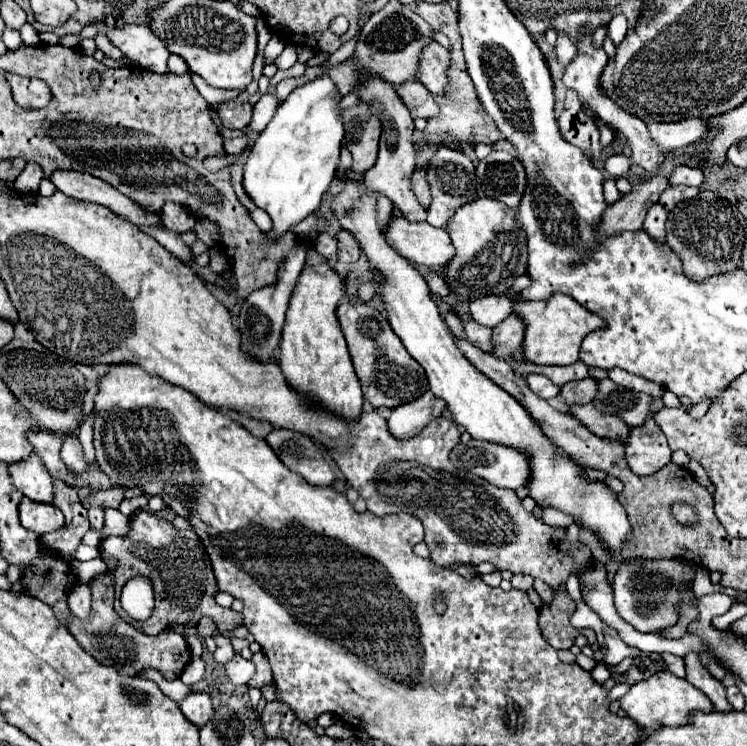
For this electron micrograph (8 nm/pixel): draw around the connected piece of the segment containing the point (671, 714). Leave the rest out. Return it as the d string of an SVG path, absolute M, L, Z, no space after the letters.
M659 671L649 675L643 681L637 681L629 687L627 695L623 695L619 699L621 709L639 725L639 727L661 727L661 725L669 725L669 727L677 727L677 725L685 725L687 723L687 713L697 709L697 711L713 711L711 701L707 701L707 697L693 685L689 685L685 679L675 677L669 671Z

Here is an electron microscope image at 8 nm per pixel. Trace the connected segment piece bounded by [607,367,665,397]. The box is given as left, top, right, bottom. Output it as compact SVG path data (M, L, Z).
M619 367L609 369L607 375L609 375L611 381L615 381L615 383L619 383L619 385L629 387L629 389L639 391L639 393L645 393L645 395L651 395L651 397L661 397L661 395L665 393L665 387L661 387L661 385L657 385L657 383L653 383L653 381L647 381L647 379L643 379L643 377L631 375L631 373L627 373L627 371L619 369Z

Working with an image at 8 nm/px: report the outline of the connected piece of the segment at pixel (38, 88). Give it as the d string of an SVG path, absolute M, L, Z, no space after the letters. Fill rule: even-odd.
M5 73L11 91L13 91L13 99L19 107L25 109L41 109L45 105L49 105L51 101L51 89L45 81L41 79L29 79L29 77L19 77L19 75L11 75Z

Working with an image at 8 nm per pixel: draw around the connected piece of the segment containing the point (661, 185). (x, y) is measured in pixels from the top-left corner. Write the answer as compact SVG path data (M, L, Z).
M665 159L659 165L659 171L651 177L641 179L639 183L633 185L629 195L623 195L617 203L609 205L605 211L605 217L601 221L601 237L621 233L621 231L637 231L643 227L643 219L647 209L657 203L659 195L665 191L669 185L669 177L675 167L681 163L675 159Z

